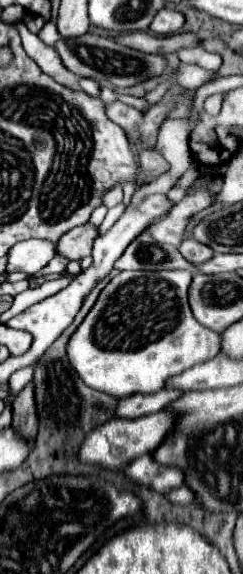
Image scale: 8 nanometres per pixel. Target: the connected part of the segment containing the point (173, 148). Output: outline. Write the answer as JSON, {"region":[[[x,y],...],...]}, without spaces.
{"region":[[[165,121],[161,125],[155,147],[169,163],[169,169],[157,181],[135,189],[131,203],[141,203],[141,197],[151,193],[167,193],[191,167],[191,153],[187,149],[187,125],[187,121]]]}

